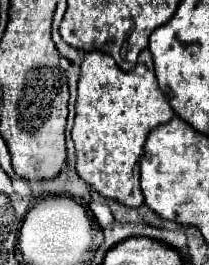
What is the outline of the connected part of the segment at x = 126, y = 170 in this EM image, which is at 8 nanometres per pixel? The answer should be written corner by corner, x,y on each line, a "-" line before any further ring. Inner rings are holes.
143,49
135,69
131,69
129,73
119,69
111,55
103,55
99,51
87,53
81,63
75,111
77,111
77,115
75,115
75,125
73,125
71,137
75,143
75,151
77,151
77,173
81,175
81,179
85,179
103,197
117,199
119,203
123,203
127,207
143,205
143,193
139,189
139,159
143,153
145,139
155,127
159,127
161,123
167,123
175,115
175,111
169,107
165,95
161,93
161,89
157,85
151,51

